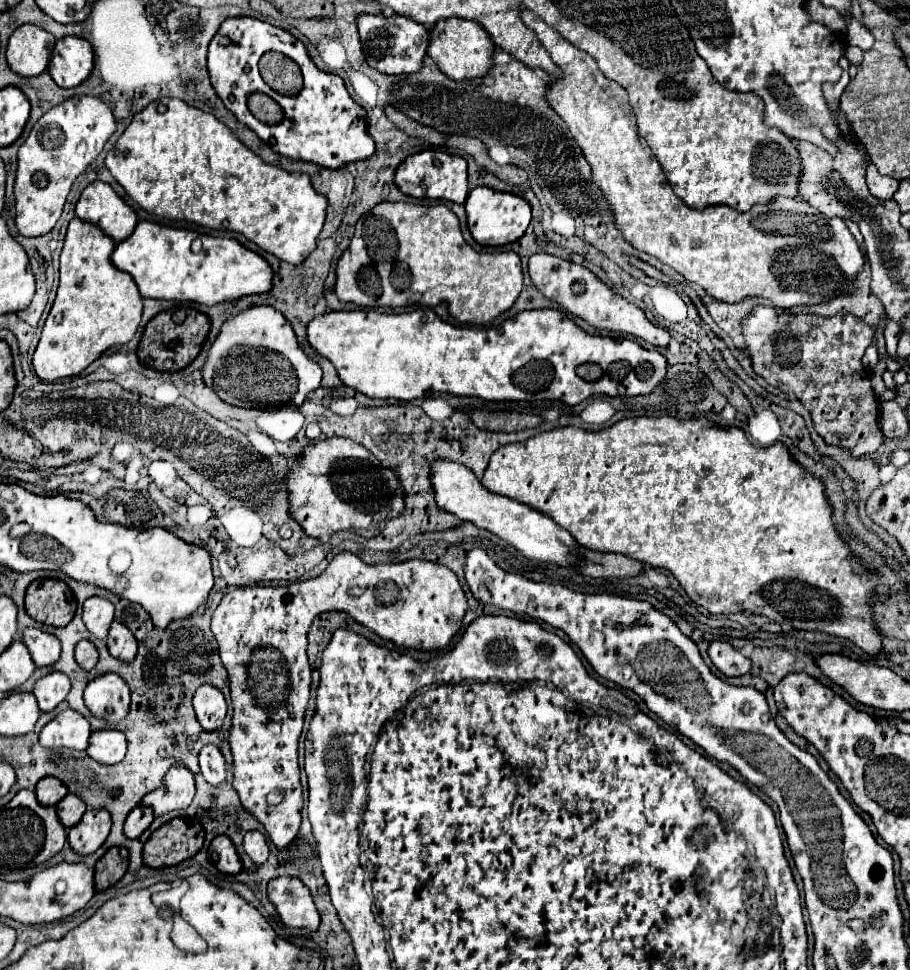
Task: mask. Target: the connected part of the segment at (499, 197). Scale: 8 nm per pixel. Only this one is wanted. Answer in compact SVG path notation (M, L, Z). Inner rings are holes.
M486 186L474 188L468 194L464 208L468 214L468 228L480 246L504 246L518 242L530 224L530 206L526 200L516 194L496 192Z

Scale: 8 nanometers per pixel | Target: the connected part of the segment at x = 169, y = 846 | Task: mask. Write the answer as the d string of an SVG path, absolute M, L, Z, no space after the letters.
M174 818L160 826L144 844L142 860L148 868L176 866L192 858L204 842L204 830L200 822L190 818Z

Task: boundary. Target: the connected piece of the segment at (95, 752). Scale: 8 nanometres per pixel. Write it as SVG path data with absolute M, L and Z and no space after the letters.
M96 730L86 750L88 756L100 764L116 764L126 756L126 738L118 730Z

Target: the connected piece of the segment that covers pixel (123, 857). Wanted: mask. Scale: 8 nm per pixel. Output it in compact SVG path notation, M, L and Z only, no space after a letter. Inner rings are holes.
M110 848L94 866L96 872L96 892L104 892L114 886L128 868L128 850Z

